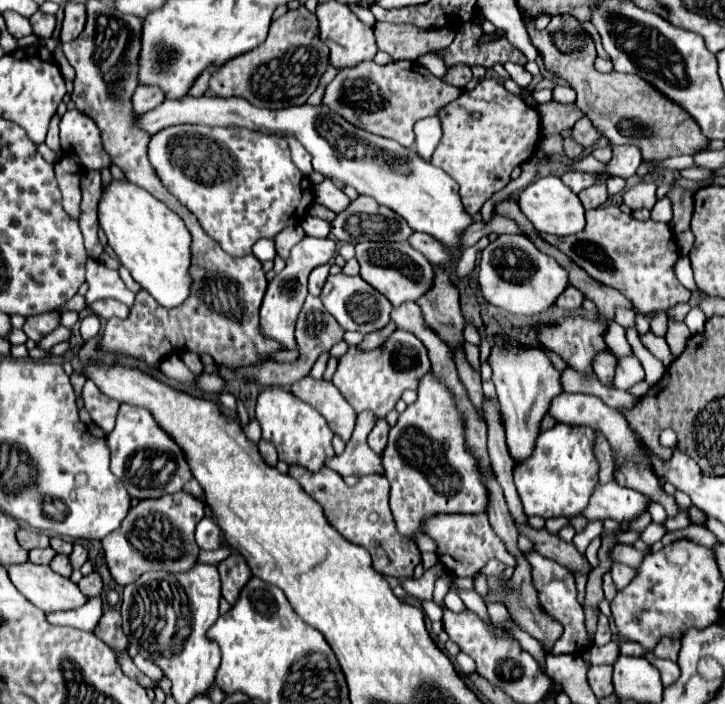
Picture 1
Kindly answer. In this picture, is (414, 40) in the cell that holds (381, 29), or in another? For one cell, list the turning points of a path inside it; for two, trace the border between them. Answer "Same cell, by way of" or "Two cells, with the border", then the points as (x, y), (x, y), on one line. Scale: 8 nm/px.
Same cell, by way of (398, 39)

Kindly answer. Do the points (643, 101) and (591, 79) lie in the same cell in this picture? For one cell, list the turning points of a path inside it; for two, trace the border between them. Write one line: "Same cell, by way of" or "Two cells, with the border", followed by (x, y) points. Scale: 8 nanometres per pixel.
Same cell, by way of (638, 105)

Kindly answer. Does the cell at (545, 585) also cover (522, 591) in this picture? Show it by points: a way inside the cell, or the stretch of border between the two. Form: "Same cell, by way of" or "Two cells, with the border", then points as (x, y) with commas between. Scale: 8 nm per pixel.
Two cells, with the border (523, 558), (530, 564), (532, 585), (537, 591), (539, 606), (563, 627), (562, 636), (554, 643), (552, 650), (549, 652)

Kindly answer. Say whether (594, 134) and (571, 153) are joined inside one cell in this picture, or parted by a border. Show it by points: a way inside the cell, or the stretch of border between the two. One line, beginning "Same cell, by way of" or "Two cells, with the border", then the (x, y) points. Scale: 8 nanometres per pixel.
Two cells, with the border (571, 129), (573, 131), (573, 138), (580, 145), (583, 145), (585, 148)

